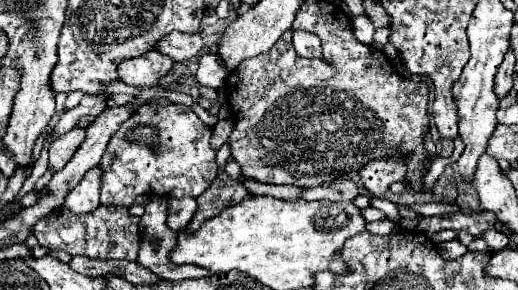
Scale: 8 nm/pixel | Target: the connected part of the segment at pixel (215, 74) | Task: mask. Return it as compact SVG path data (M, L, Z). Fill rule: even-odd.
M205 54L198 60L196 79L200 85L214 89L224 88L229 70L220 66L218 55Z

